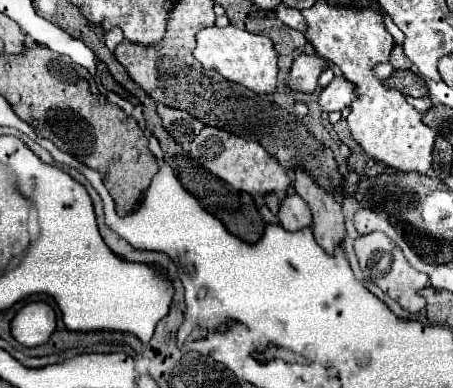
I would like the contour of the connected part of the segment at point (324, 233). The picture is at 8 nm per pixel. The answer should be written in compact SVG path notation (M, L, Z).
M297 167L293 179L295 193L307 201L313 213L313 235L315 241L329 253L333 253L335 245L339 245L345 237L345 221L341 205L329 191L325 191L303 167Z

